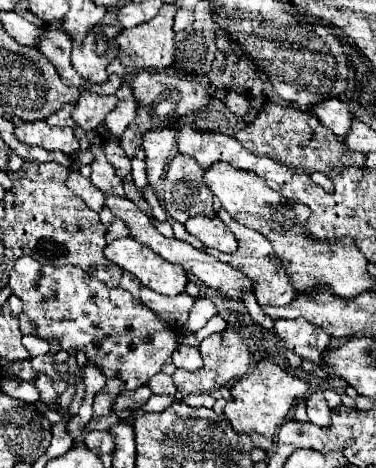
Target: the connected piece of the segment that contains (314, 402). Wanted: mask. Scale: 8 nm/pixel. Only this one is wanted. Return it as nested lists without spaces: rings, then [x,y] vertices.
[[[321,389],[313,391],[307,397],[307,415],[309,415],[309,421],[319,427],[327,427],[327,423],[331,423],[331,409],[327,407],[327,401]]]

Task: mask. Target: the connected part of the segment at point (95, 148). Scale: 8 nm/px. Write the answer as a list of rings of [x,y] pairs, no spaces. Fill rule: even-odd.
[[[91,145],[91,153],[95,157],[95,161],[91,163],[91,181],[93,181],[93,185],[99,191],[103,191],[105,195],[113,193],[113,195],[123,197],[123,181],[121,181],[121,177],[115,175],[113,167],[107,163],[101,145]]]

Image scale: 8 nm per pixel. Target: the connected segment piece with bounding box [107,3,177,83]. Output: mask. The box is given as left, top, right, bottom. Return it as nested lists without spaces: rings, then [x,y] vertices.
[[[165,3],[155,19],[141,23],[139,27],[123,29],[117,35],[117,43],[121,47],[121,51],[119,51],[117,59],[113,59],[109,63],[107,71],[111,75],[119,75],[127,83],[141,69],[153,69],[153,71],[167,69],[173,63],[173,17],[175,17],[175,11],[177,11],[177,5]]]

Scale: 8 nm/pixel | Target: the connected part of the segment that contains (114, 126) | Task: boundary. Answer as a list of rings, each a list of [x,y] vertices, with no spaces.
[[[121,87],[117,93],[119,103],[117,107],[105,117],[105,125],[109,129],[109,133],[121,137],[123,131],[129,127],[129,123],[135,119],[137,115],[137,103],[135,103],[135,95],[131,91],[131,87]]]

